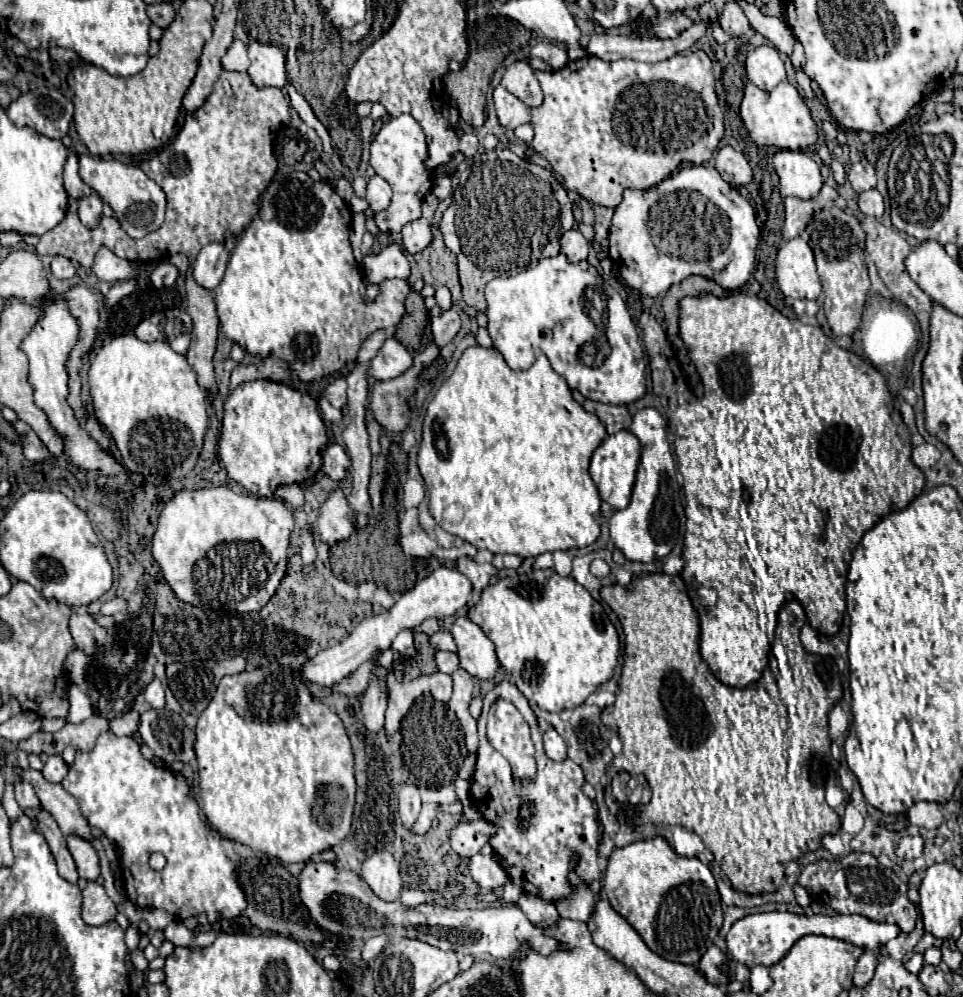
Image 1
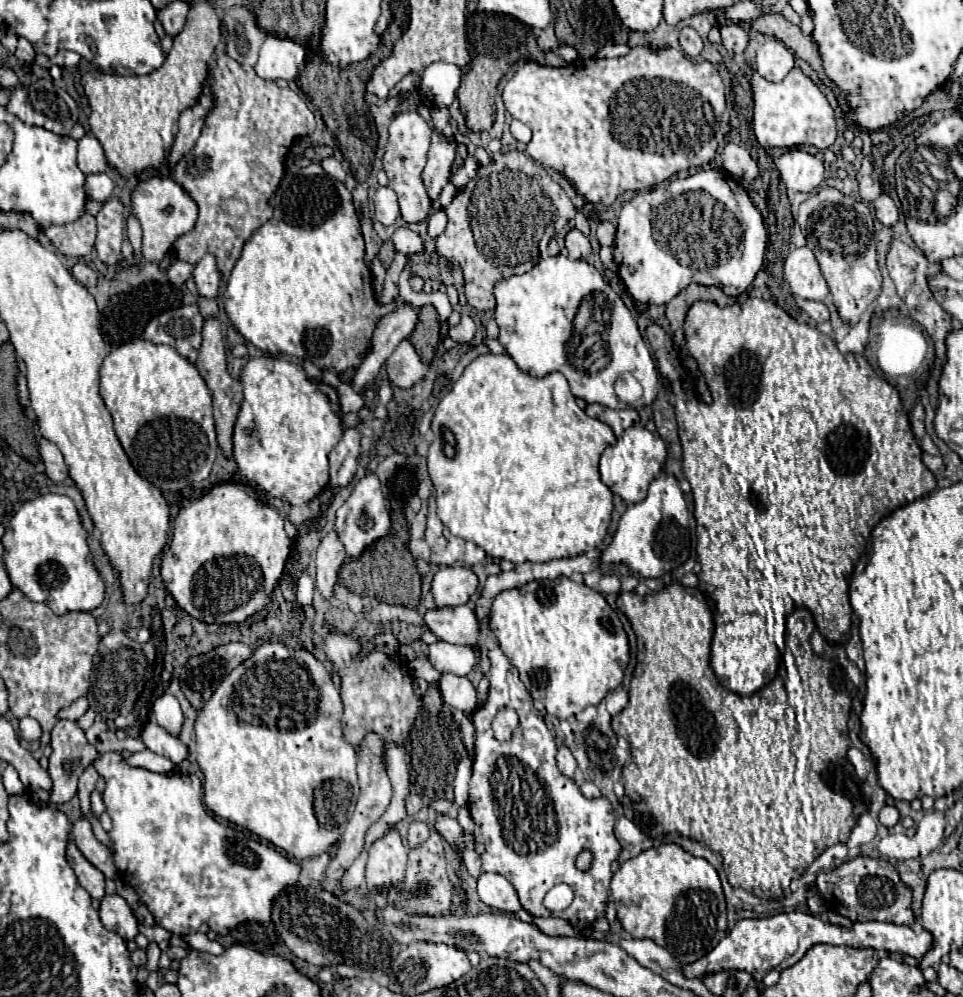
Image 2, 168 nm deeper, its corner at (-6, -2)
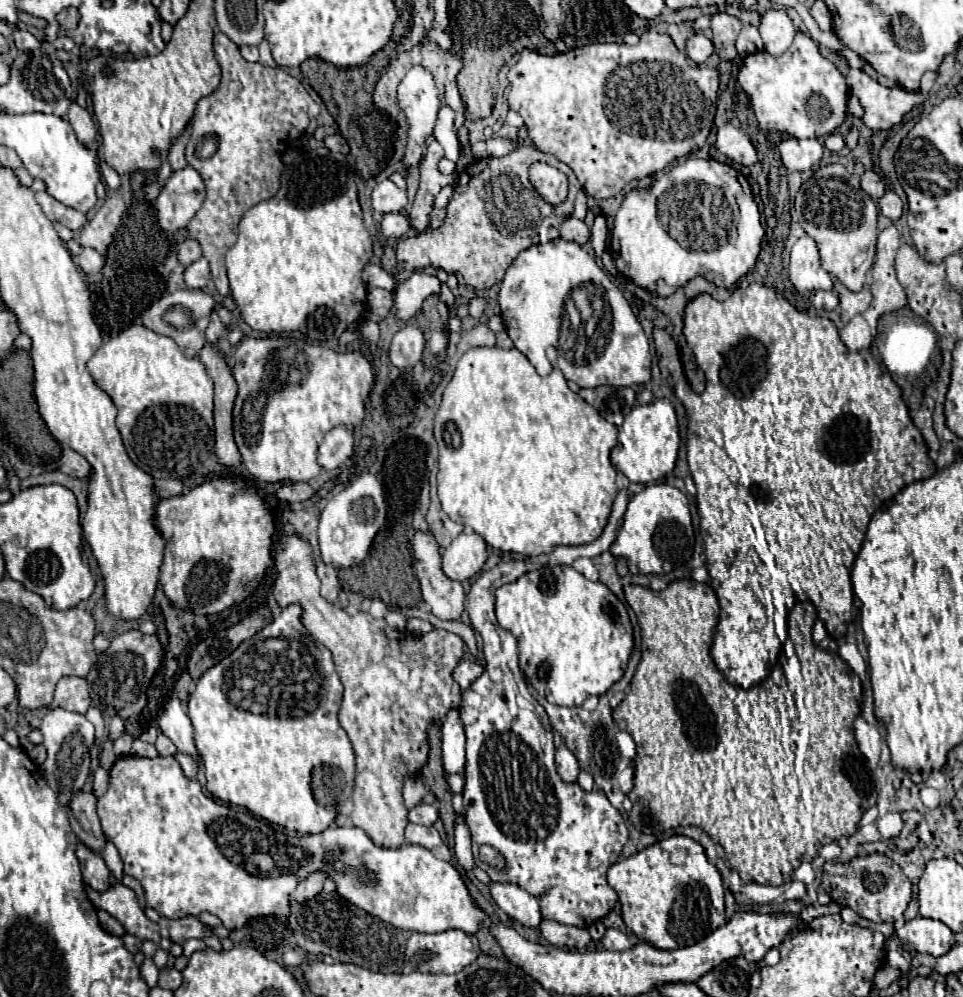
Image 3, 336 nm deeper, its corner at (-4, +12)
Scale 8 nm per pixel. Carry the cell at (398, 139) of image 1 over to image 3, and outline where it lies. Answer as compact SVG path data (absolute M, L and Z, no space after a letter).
M414 65L404 79L398 85L398 103L402 107L402 111L408 117L410 123L410 135L408 135L408 147L406 147L406 159L404 165L410 169L414 165L420 163L420 155L424 149L424 139L432 133L434 125L436 125L436 115L440 109L440 97L438 97L438 87L434 81L434 75L430 73L430 69L422 67L422 65Z

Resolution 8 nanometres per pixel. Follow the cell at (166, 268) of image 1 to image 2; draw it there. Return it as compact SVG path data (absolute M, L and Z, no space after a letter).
M174 261L168 269L168 279L170 279L172 285L184 285L186 279L192 275L192 271L194 271L194 267L190 263Z

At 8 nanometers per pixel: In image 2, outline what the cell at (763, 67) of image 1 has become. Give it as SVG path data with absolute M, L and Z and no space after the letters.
M778 39L764 41L756 51L756 71L768 81L782 81L794 67L792 51Z

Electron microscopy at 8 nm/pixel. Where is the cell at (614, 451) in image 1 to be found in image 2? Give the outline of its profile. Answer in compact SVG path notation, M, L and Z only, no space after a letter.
M642 425L630 427L630 431L624 431L624 435L616 441L616 445L606 447L606 451L602 453L600 479L624 503L628 505L640 503L646 497L650 481L662 471L664 461L666 461L666 443Z

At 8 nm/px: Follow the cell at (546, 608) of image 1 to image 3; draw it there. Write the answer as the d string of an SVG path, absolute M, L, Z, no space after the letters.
M556 565L524 573L514 583L496 591L498 623L518 639L520 667L528 683L548 699L564 707L580 707L592 695L604 695L622 679L634 647L632 625L624 603L600 581L590 581L572 567Z

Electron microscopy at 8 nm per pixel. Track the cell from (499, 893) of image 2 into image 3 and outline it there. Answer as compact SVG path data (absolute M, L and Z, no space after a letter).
M492 883L490 893L498 907L508 913L514 921L522 923L524 927L538 929L540 925L540 907L538 899L520 889L518 885L504 885L504 883Z

